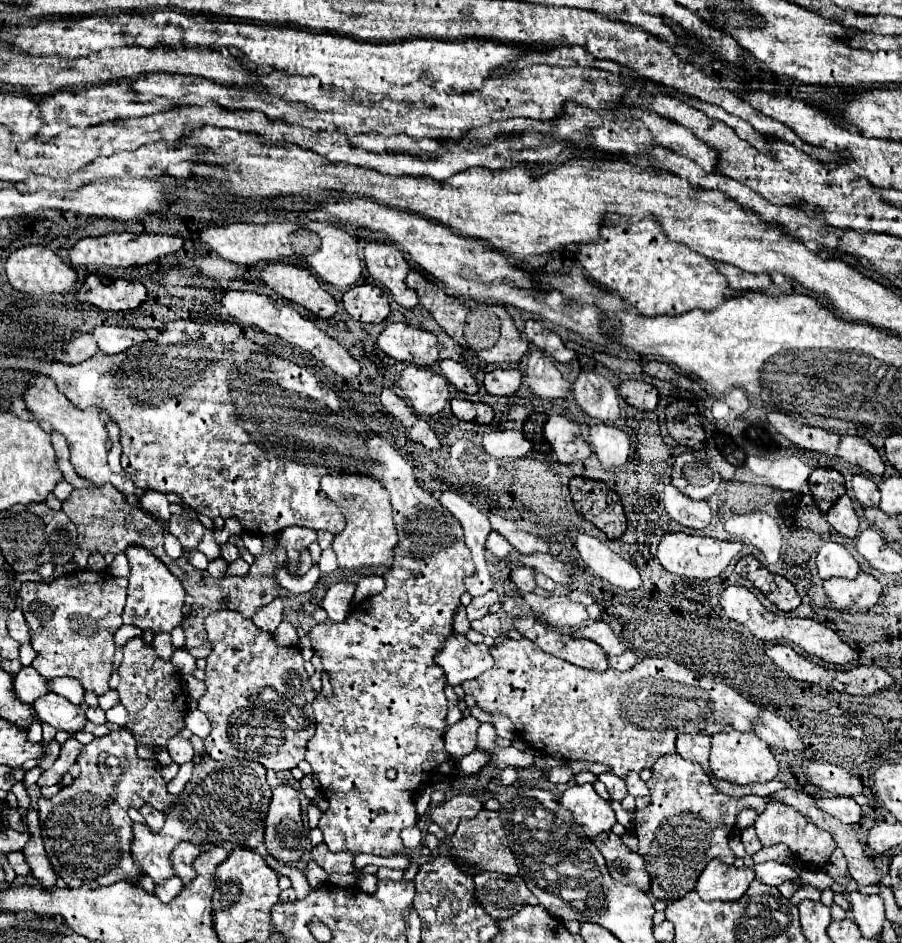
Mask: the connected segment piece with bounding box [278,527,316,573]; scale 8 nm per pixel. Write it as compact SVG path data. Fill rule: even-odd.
M288 527L278 535L278 541L284 545L288 553L288 569L290 573L296 569L296 557L300 555L300 549L306 549L310 543L316 541L316 531L308 527Z

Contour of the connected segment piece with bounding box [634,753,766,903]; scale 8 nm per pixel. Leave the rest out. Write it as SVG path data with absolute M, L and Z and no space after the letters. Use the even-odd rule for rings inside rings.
M678 753L668 755L668 757L660 757L654 767L652 767L652 779L648 781L648 789L650 789L650 805L644 809L636 811L636 819L634 819L634 833L640 841L638 853L644 857L646 861L646 869L652 877L652 889L650 893L660 899L660 901L676 901L680 897L684 897L686 893L694 891L694 885L700 877L700 871L704 869L704 865L708 865L708 861L712 861L714 857L722 859L726 865L734 865L734 853L728 847L728 837L732 833L732 823L736 823L736 815L744 809L744 807L752 807L758 813L764 811L766 799L762 797L728 797L724 793L720 793L712 783L710 777L704 773L704 769L698 763L686 761L682 759Z

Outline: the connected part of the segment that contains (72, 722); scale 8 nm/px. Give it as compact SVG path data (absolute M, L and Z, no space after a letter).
M46 693L44 697L40 697L40 701L34 703L34 707L44 723L60 731L78 733L86 725L86 713L82 711L82 707L72 705L68 699L64 699L58 693Z

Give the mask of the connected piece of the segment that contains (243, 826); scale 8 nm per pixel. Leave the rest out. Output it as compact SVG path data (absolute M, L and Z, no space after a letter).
M208 755L194 765L192 777L186 783L184 791L178 795L174 807L166 815L166 823L160 833L152 833L146 825L134 823L134 843L132 855L134 861L152 877L154 883L160 883L172 877L172 865L168 861L172 849L180 841L194 845L210 843L208 827L214 827L214 845L234 845L256 849L264 839L266 813L270 805L272 789L266 783L266 769L254 761L212 761Z

